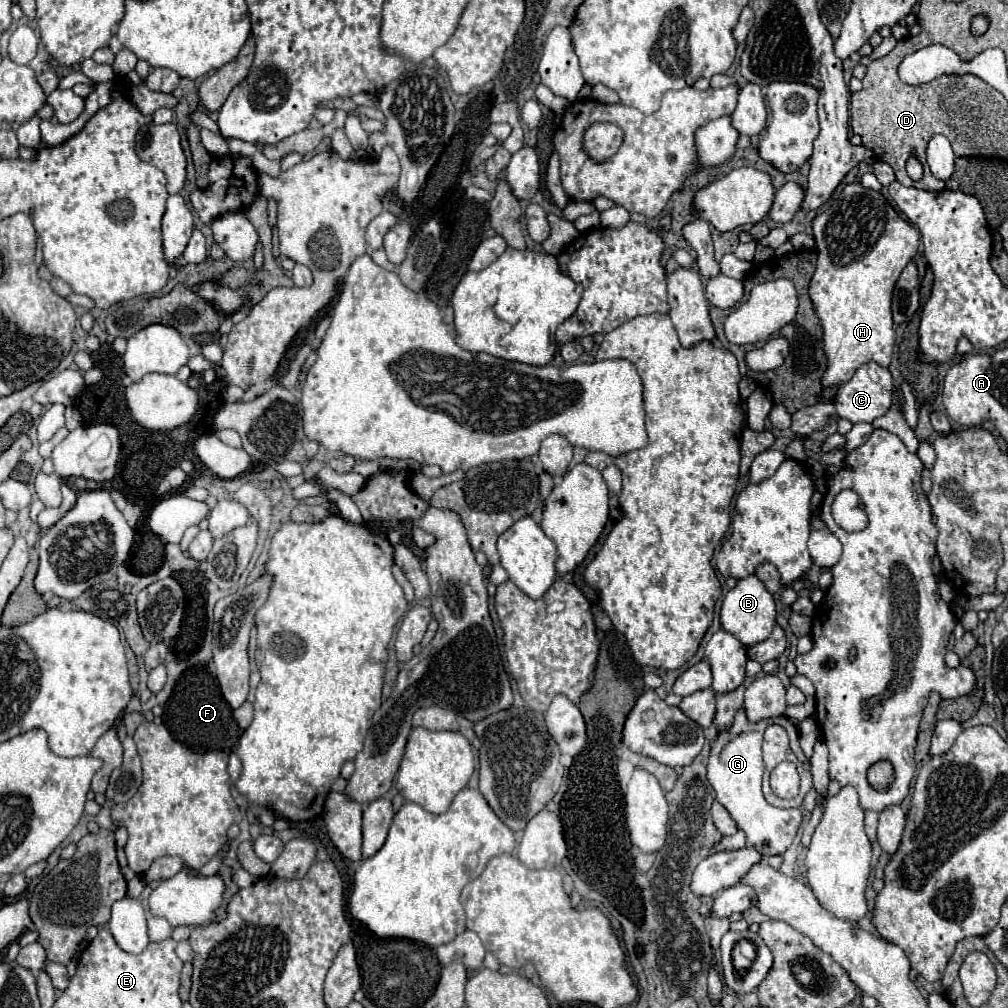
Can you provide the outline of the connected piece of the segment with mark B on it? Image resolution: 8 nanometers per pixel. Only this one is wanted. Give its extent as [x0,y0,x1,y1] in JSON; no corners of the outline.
[720,576,776,646]

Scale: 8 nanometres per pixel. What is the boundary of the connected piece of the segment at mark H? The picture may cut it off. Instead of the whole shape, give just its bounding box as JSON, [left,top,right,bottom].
[810,182,918,384]

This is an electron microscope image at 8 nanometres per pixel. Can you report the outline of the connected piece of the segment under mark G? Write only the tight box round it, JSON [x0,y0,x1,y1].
[706,710,802,856]

